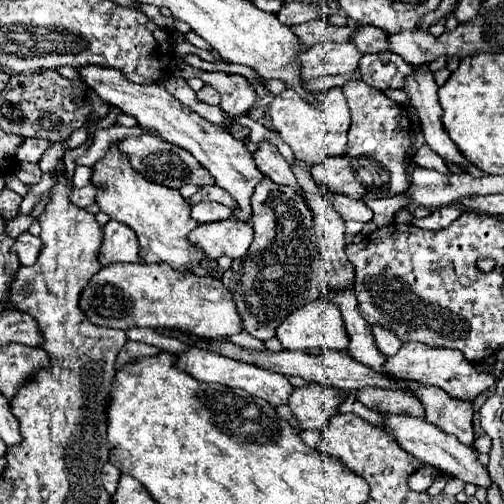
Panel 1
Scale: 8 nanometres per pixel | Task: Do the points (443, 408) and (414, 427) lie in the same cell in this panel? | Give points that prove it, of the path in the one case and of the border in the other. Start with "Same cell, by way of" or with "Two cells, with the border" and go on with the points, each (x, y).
Two cells, with the border (424, 419), (446, 432), (446, 434), (456, 436), (462, 444), (473, 446)

